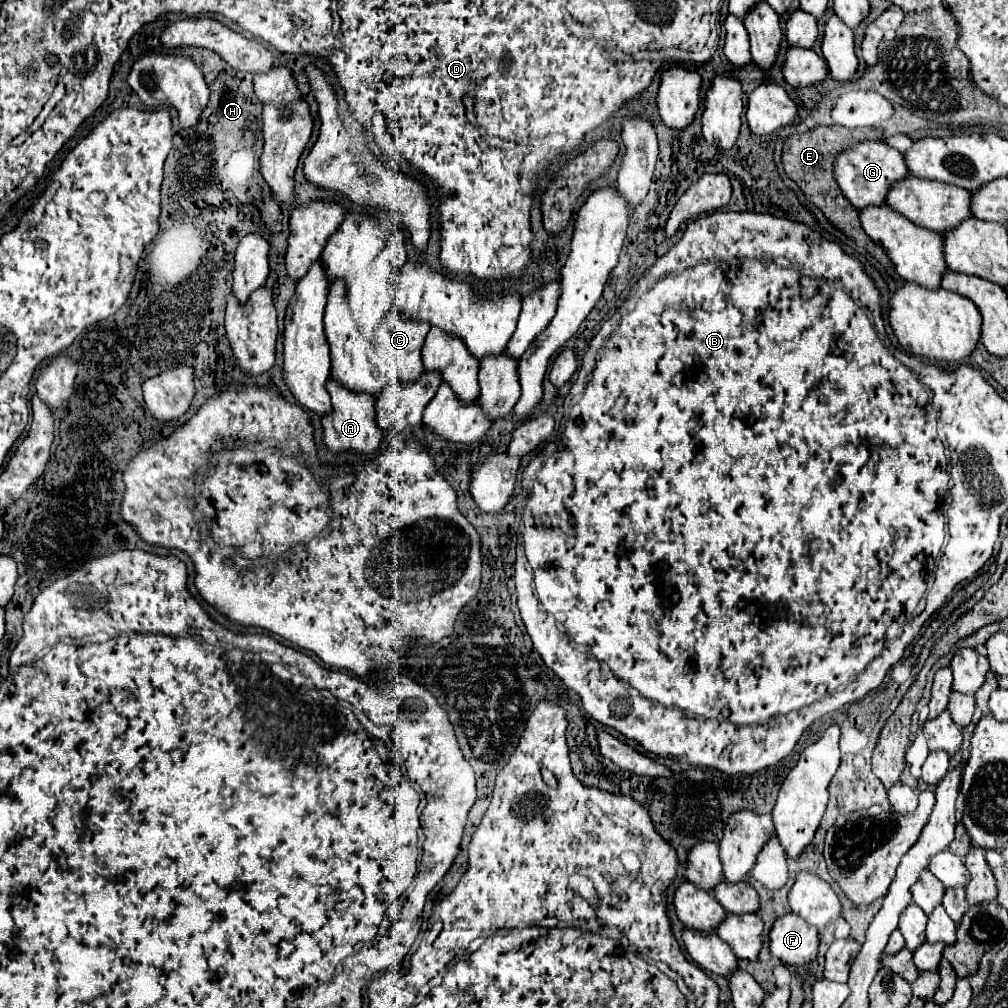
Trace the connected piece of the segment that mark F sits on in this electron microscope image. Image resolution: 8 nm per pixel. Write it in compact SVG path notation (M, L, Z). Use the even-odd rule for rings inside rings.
M789 911L779 917L769 931L771 955L795 967L815 959L819 947L817 929L805 923L797 913Z

